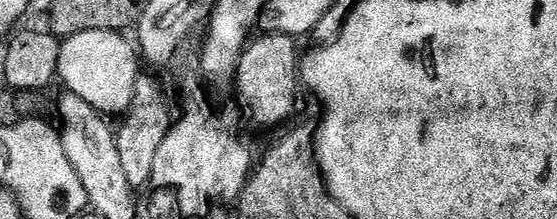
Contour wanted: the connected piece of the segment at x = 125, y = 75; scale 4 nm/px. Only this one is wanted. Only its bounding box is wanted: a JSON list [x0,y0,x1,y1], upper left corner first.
[57,28,139,115]

